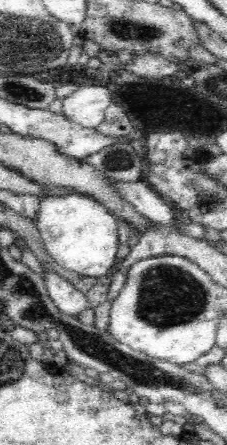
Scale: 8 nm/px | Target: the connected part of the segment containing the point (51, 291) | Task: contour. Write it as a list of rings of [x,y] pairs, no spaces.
[[[45,269],[44,282],[46,283],[48,294],[51,296],[53,303],[59,311],[75,316],[88,307],[88,299],[86,293],[75,288],[70,281],[59,276],[57,272],[51,272]]]

